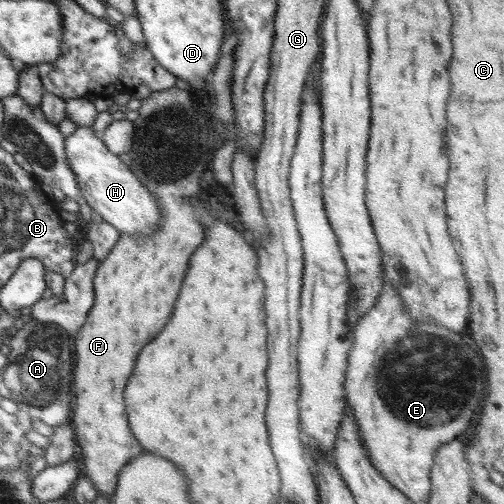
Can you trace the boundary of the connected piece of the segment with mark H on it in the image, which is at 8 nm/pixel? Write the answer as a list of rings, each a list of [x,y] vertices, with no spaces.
[[[78,126],[70,136],[65,137],[63,144],[68,167],[90,208],[122,233],[149,236],[152,231],[156,231],[158,221],[162,219],[162,212],[154,194],[150,194],[140,185],[137,177],[118,155],[106,149],[102,140],[96,138],[92,127]]]

